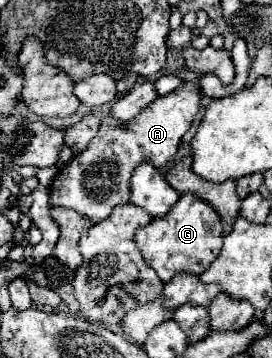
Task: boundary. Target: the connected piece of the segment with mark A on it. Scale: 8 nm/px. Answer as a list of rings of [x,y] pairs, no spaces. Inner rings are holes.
[[[186,82],[178,92],[174,90],[166,96],[156,98],[134,120],[126,124],[118,124],[116,120],[112,120],[110,124],[102,124],[94,140],[88,144],[88,148],[78,156],[74,156],[72,162],[64,164],[54,176],[50,186],[50,208],[76,210],[94,224],[106,220],[112,208],[128,202],[130,176],[140,162],[148,162],[154,168],[160,168],[176,156],[180,140],[192,126],[198,110],[200,110],[200,90],[194,86],[194,82]],[[104,160],[110,166],[112,164],[116,166],[118,174],[114,176],[114,180],[112,172],[104,168]]]

